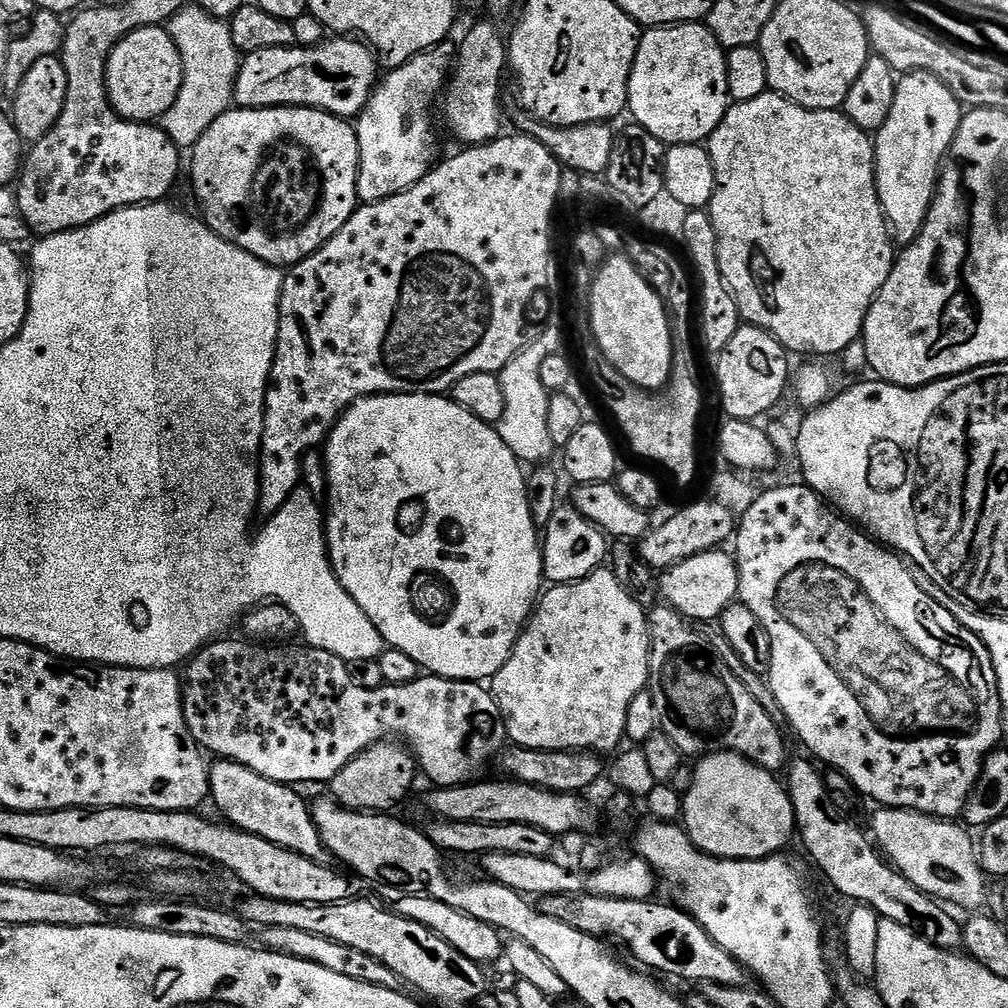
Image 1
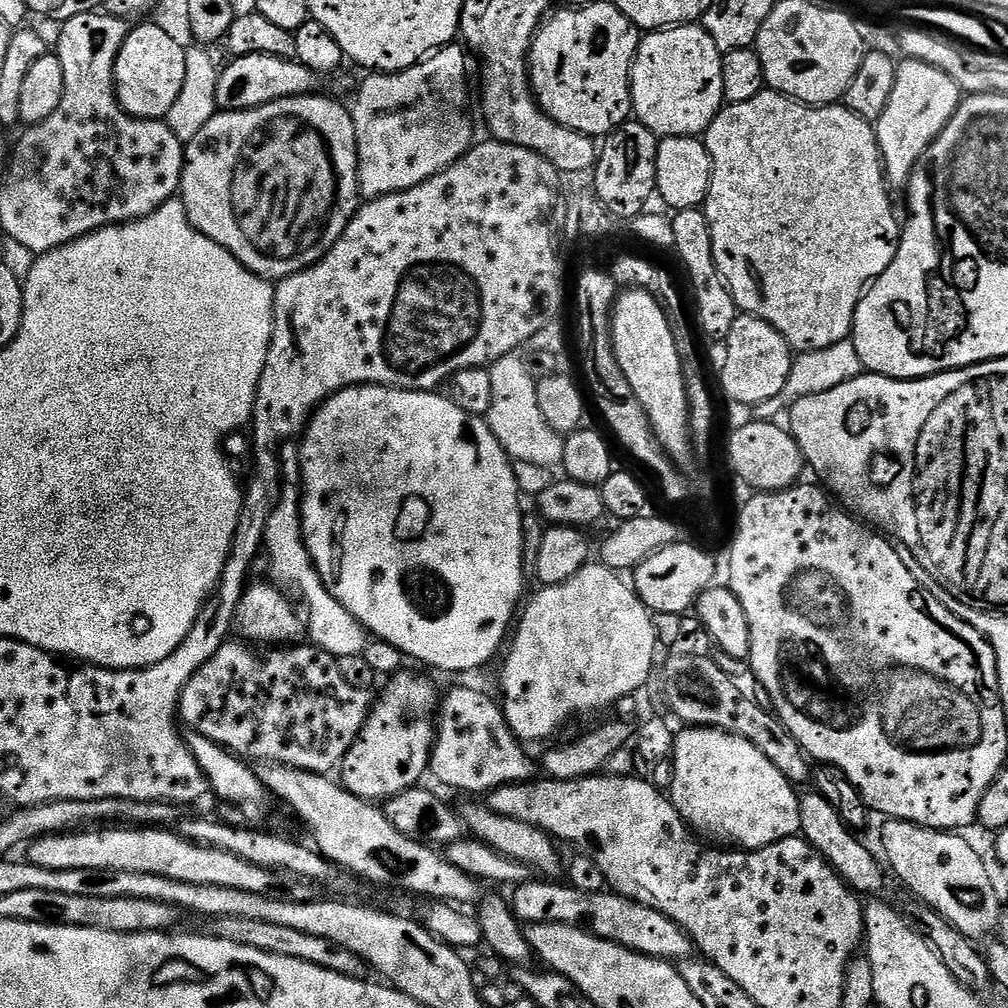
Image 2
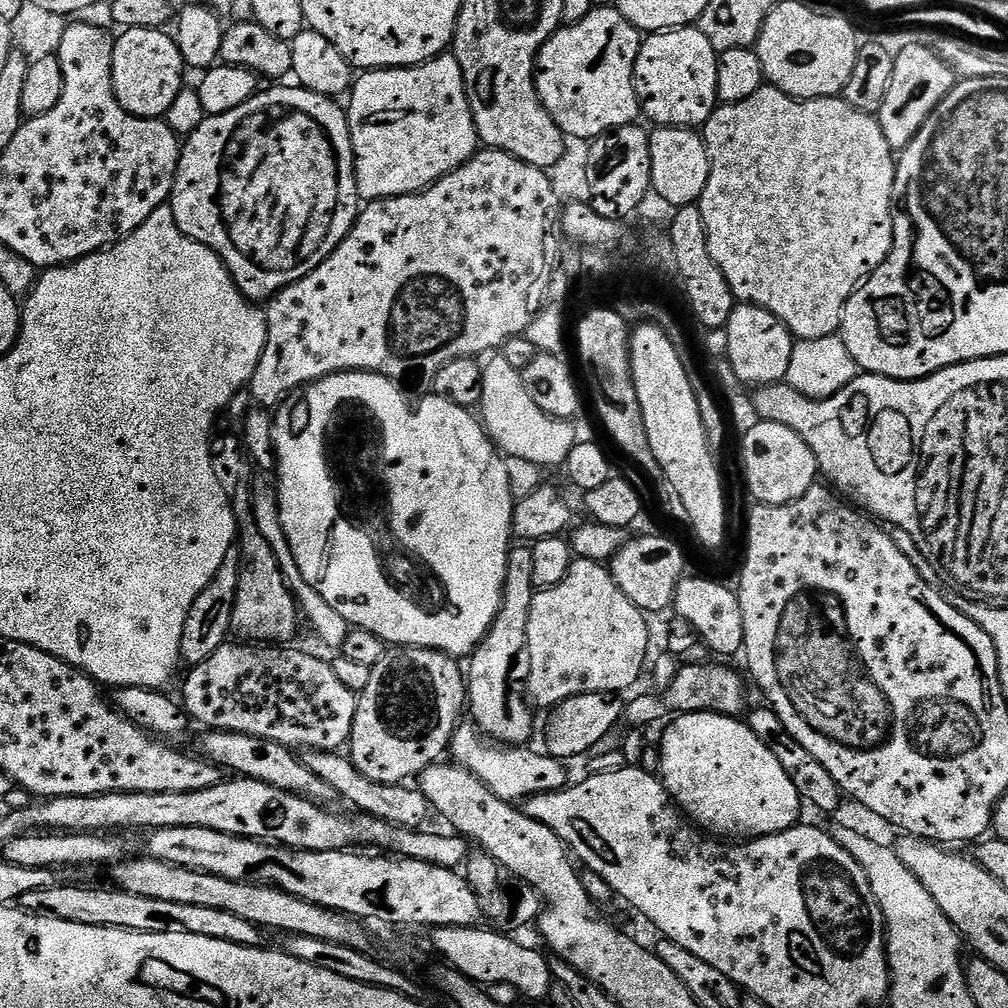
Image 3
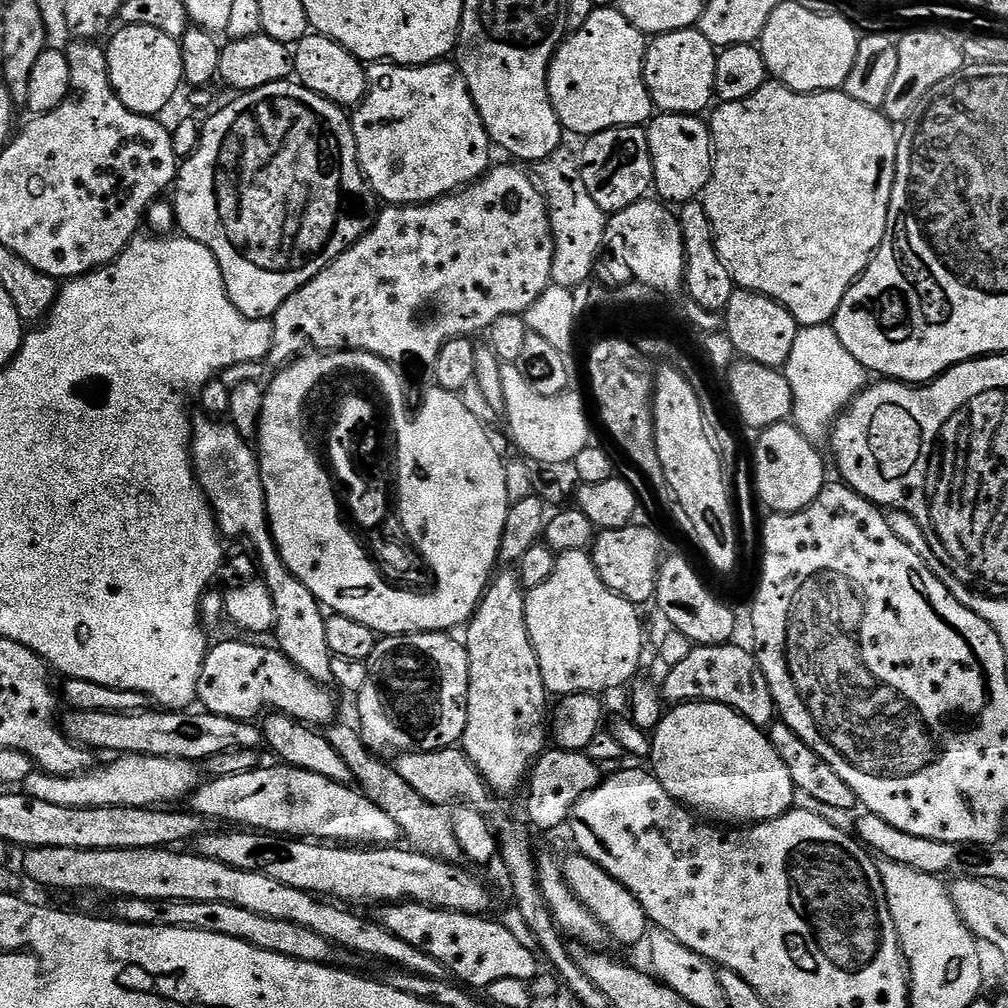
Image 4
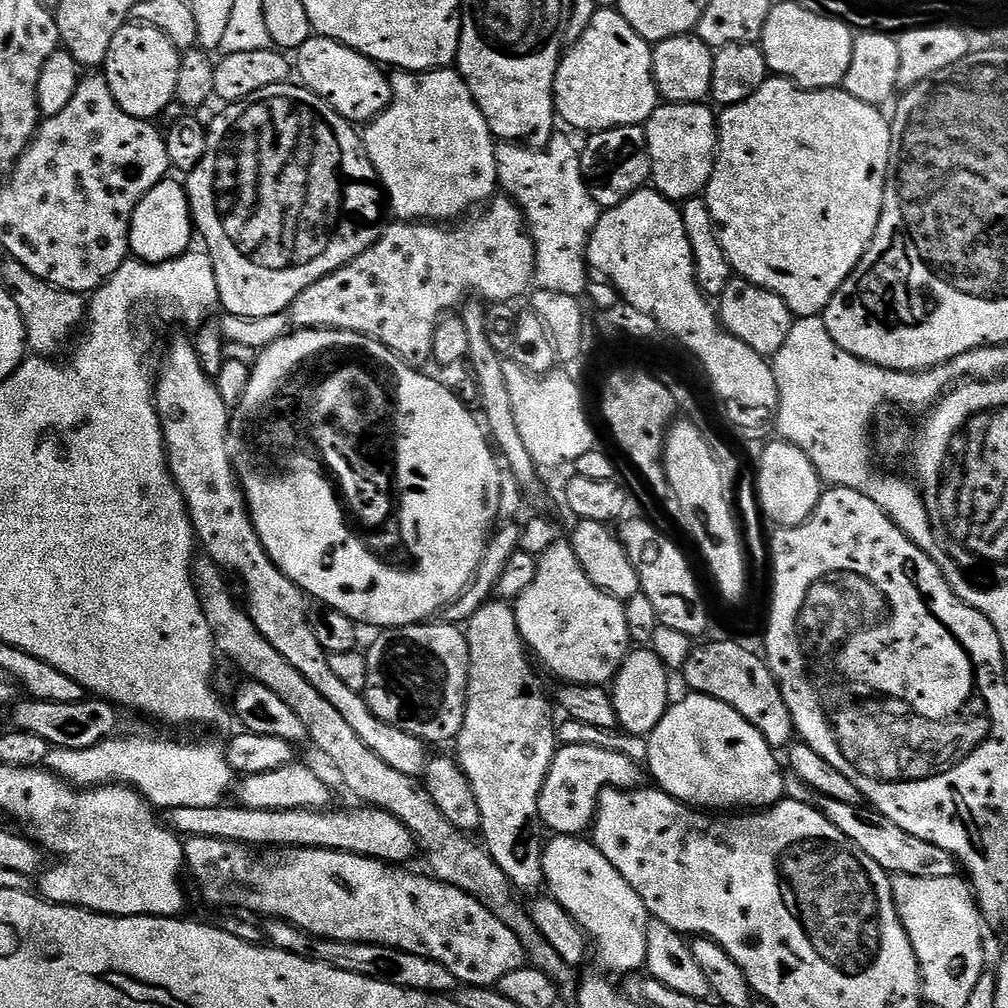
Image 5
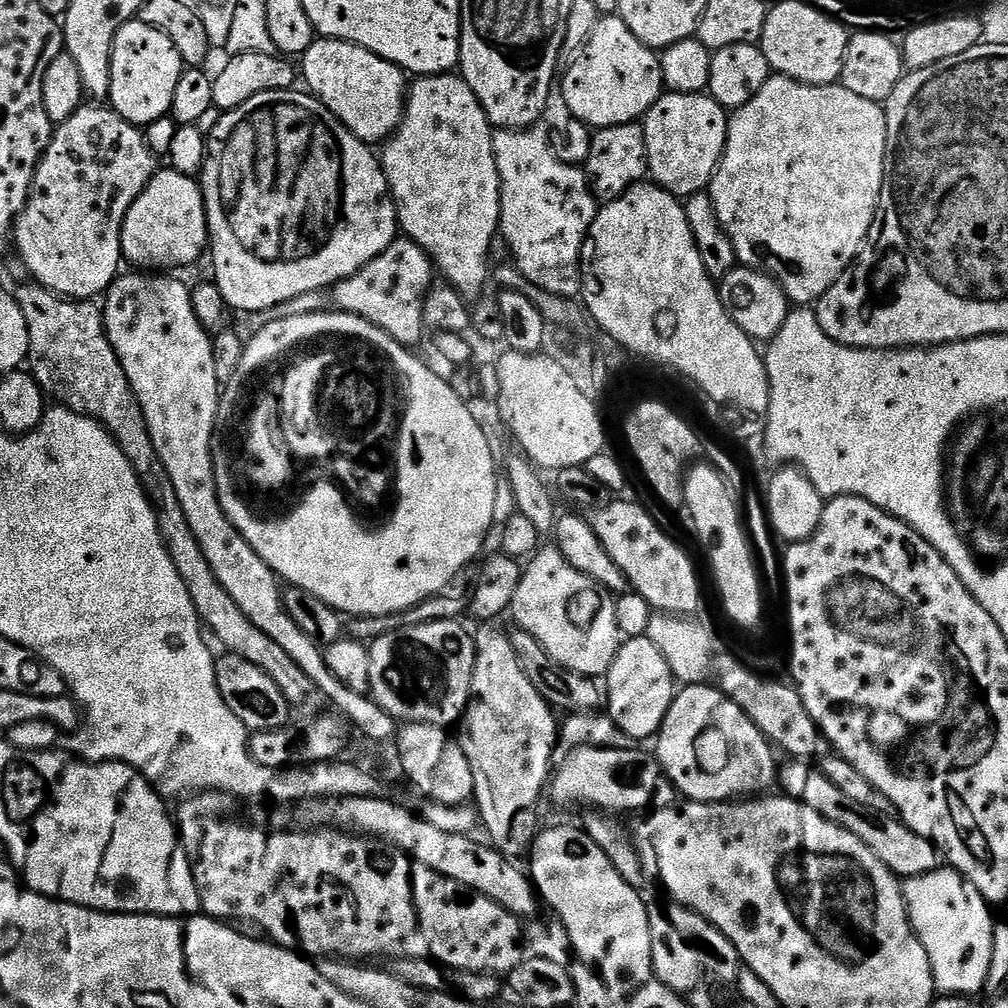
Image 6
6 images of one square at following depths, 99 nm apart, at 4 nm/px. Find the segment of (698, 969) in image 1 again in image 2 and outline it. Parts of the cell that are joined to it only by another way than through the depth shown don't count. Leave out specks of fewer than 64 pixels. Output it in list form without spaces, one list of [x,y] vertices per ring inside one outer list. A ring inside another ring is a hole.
[[[534,878],[515,887],[512,897],[513,912],[522,924],[569,924],[572,928],[583,928],[594,936],[626,946],[655,960],[679,962],[693,955],[692,939],[681,930],[666,914],[650,906],[642,906],[637,900],[617,896],[611,890],[587,892],[560,882]]]

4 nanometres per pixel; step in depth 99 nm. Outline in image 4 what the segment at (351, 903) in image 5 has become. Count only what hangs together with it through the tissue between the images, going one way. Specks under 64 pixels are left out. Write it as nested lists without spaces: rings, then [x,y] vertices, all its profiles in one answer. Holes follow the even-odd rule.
[[[411,902],[389,904],[381,907],[379,912],[378,919],[390,934],[402,938],[402,942],[410,942],[410,946],[418,946],[418,950],[430,954],[430,958],[442,962],[442,966],[469,989],[487,990],[499,979],[531,982],[536,976],[537,953],[522,946],[499,919],[488,920],[487,915],[471,916],[465,912],[444,912],[440,908]]]

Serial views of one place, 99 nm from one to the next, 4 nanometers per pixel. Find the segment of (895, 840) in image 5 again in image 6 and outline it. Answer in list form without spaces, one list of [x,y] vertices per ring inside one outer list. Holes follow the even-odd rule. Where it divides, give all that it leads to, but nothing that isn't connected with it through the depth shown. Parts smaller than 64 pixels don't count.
[[[788,763],[792,764],[786,765],[785,768],[783,765],[779,769],[779,787],[784,787],[785,789],[781,789],[791,799],[802,801],[806,806],[810,806],[810,810],[822,814],[822,818],[826,818],[830,822],[850,830],[850,834],[862,838],[862,842],[866,846],[870,846],[870,850],[874,850],[878,862],[885,864],[897,878],[925,876],[927,872],[935,872],[937,868],[941,867],[942,853],[940,849],[926,838],[922,838],[922,834],[914,834],[914,830],[910,830],[903,820],[892,814],[875,812],[854,802],[848,795],[842,794],[842,790],[838,790],[838,786],[834,786],[834,782],[830,782],[830,778],[826,778],[823,772],[817,770],[813,765],[812,769],[808,765],[811,763]]]

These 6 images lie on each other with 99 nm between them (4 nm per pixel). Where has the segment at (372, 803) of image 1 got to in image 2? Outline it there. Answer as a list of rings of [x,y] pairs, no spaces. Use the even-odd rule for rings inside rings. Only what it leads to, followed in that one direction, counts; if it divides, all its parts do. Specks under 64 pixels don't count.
[[[401,670],[387,681],[384,689],[379,689],[380,697],[375,697],[374,707],[371,709],[368,721],[362,726],[354,746],[340,762],[338,769],[339,783],[350,794],[360,796],[369,802],[383,802],[392,796],[397,796],[406,791],[407,788],[417,787],[420,780],[430,768],[432,759],[432,745],[436,742],[436,729],[438,709],[442,703],[441,689],[436,689],[436,684],[428,676],[420,672],[408,672]]]

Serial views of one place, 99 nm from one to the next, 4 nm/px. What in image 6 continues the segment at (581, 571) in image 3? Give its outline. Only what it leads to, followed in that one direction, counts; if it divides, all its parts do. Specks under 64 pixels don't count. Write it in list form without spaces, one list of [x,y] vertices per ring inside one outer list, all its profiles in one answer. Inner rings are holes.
[[[541,547],[523,565],[510,616],[516,619],[515,627],[528,631],[541,644],[553,665],[568,672],[600,678],[614,662],[622,643],[615,606],[616,600],[605,594],[599,584],[574,570],[556,547]],[[583,612],[587,618],[577,620],[576,616]]]

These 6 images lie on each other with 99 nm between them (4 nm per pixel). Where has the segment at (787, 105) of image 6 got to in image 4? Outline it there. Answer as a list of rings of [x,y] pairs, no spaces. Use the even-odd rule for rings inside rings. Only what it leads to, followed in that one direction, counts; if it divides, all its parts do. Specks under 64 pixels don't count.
[[[779,82],[762,85],[750,98],[742,98],[738,102],[723,102],[716,113],[710,116],[712,129],[712,176],[702,193],[702,203],[710,218],[712,237],[716,243],[718,254],[730,270],[733,285],[746,292],[757,292],[769,296],[778,302],[796,319],[800,328],[810,326],[831,325],[836,316],[838,306],[842,306],[842,298],[846,298],[846,290],[866,270],[872,261],[872,255],[884,240],[890,210],[890,194],[894,186],[896,173],[896,142],[898,132],[893,121],[889,120],[879,108],[862,106],[862,102],[854,102],[843,90],[835,92],[796,92]]]

